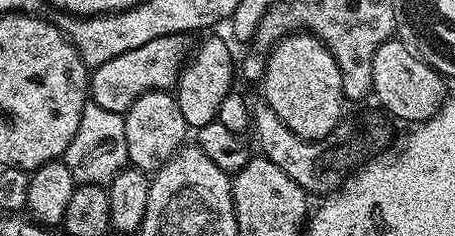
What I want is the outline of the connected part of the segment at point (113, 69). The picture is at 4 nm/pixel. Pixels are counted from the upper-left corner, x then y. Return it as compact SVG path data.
M169 33L160 35L160 39L152 39L152 43L144 43L144 47L136 47L132 51L124 51L124 55L116 55L116 59L108 59L108 63L93 66L90 73L89 100L104 107L107 111L125 114L144 95L153 89L173 90L178 84L182 68L192 52L191 38L185 33Z

